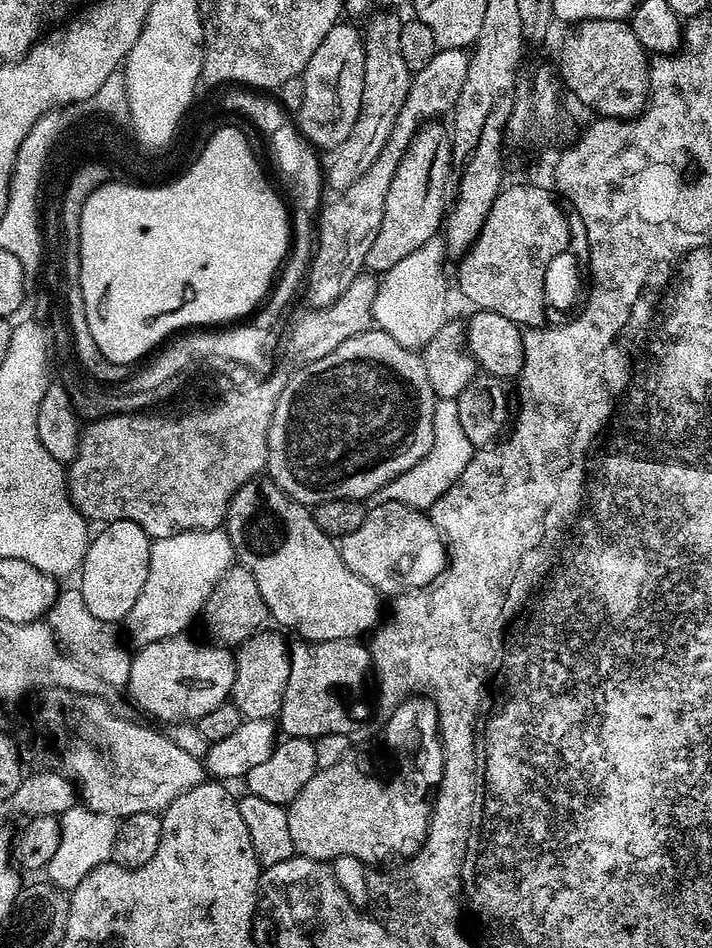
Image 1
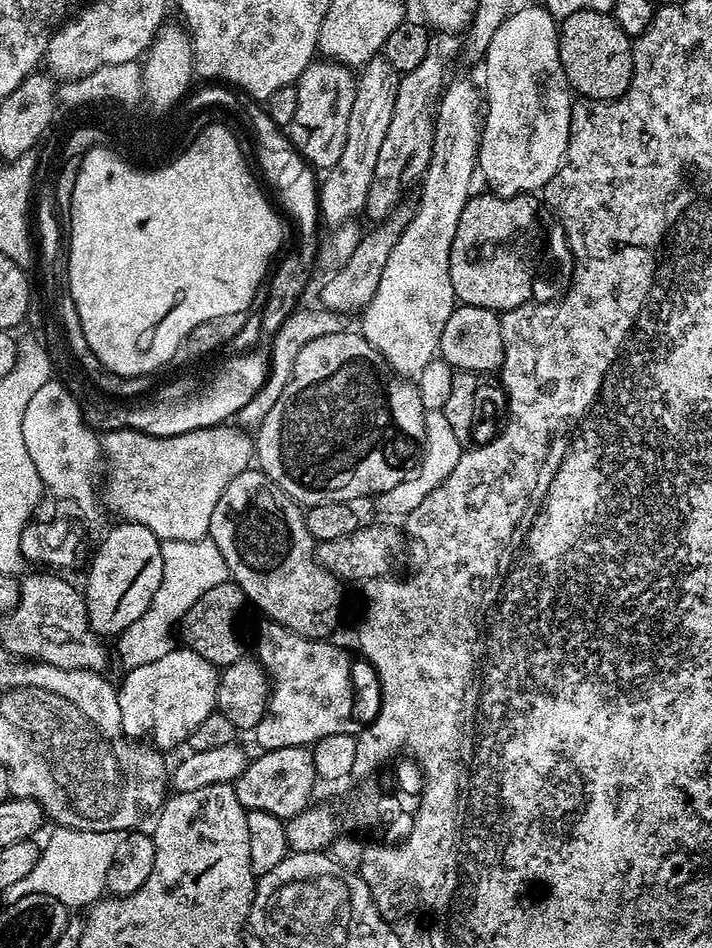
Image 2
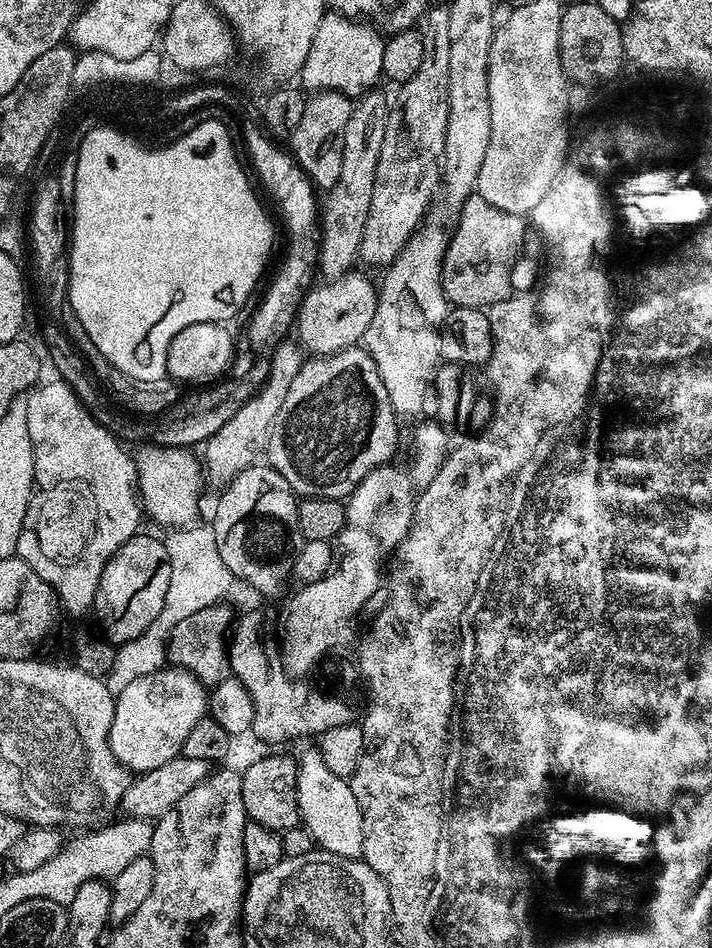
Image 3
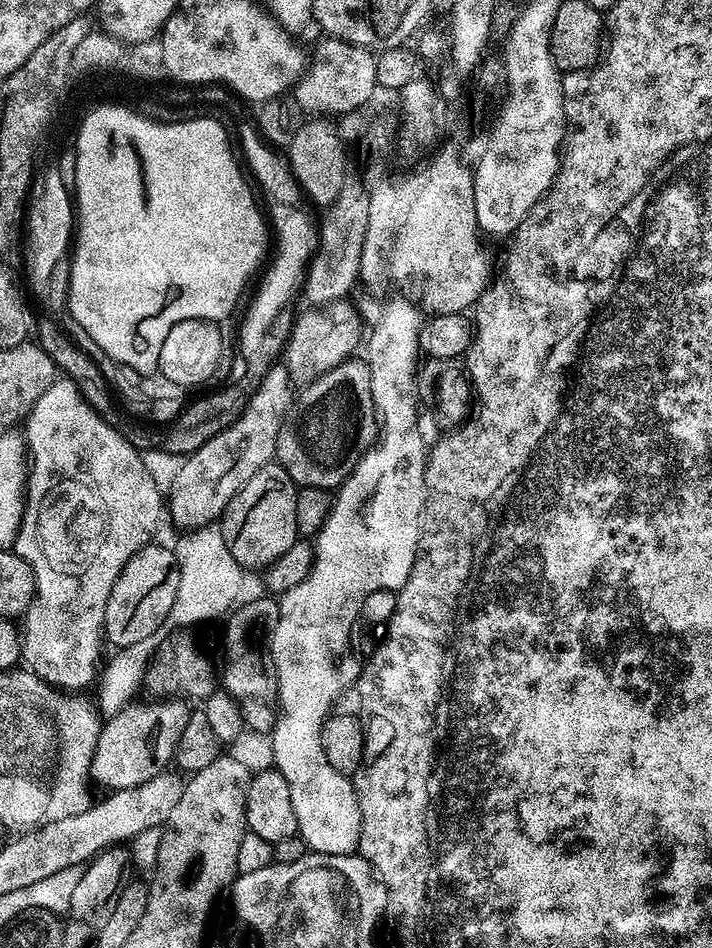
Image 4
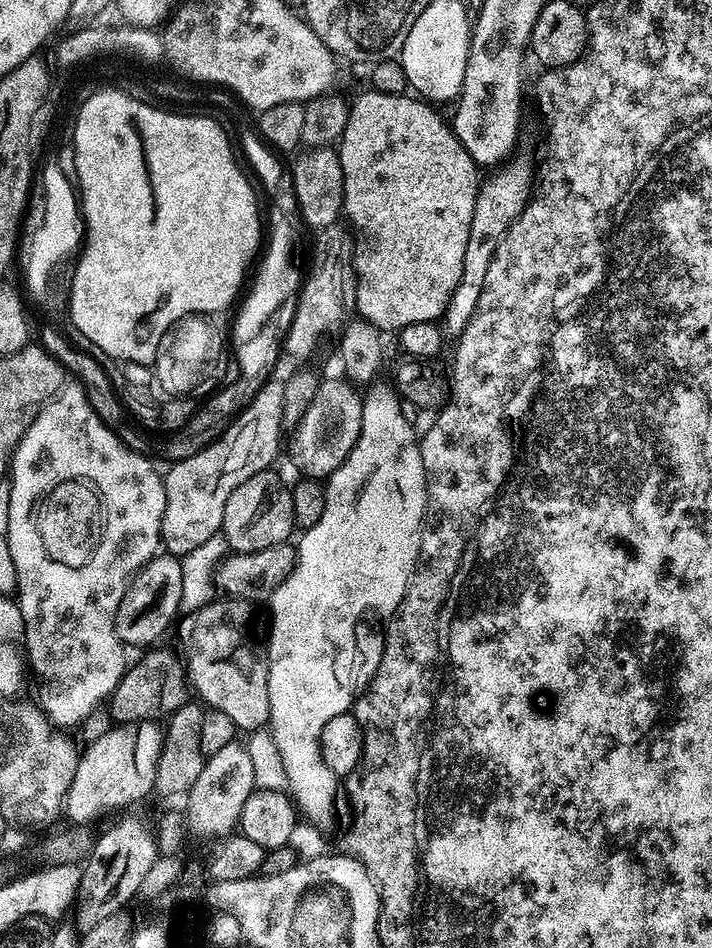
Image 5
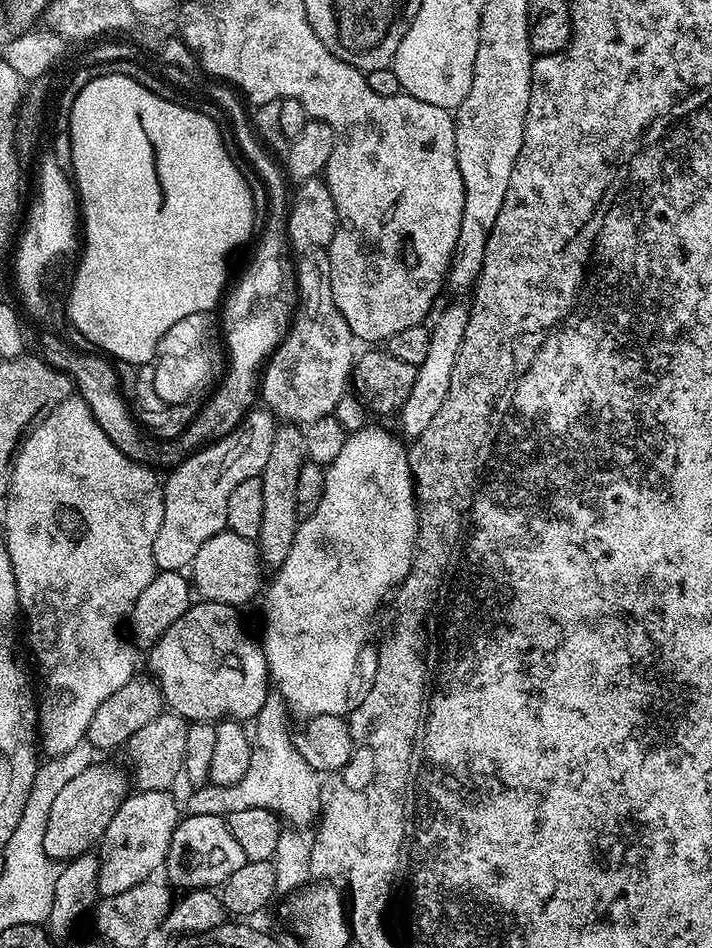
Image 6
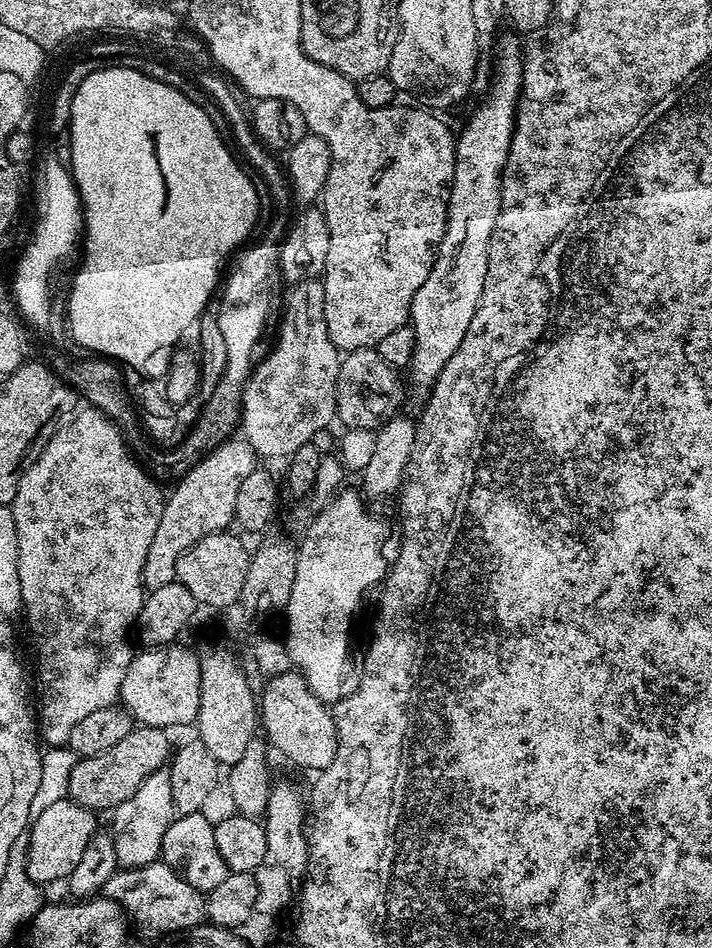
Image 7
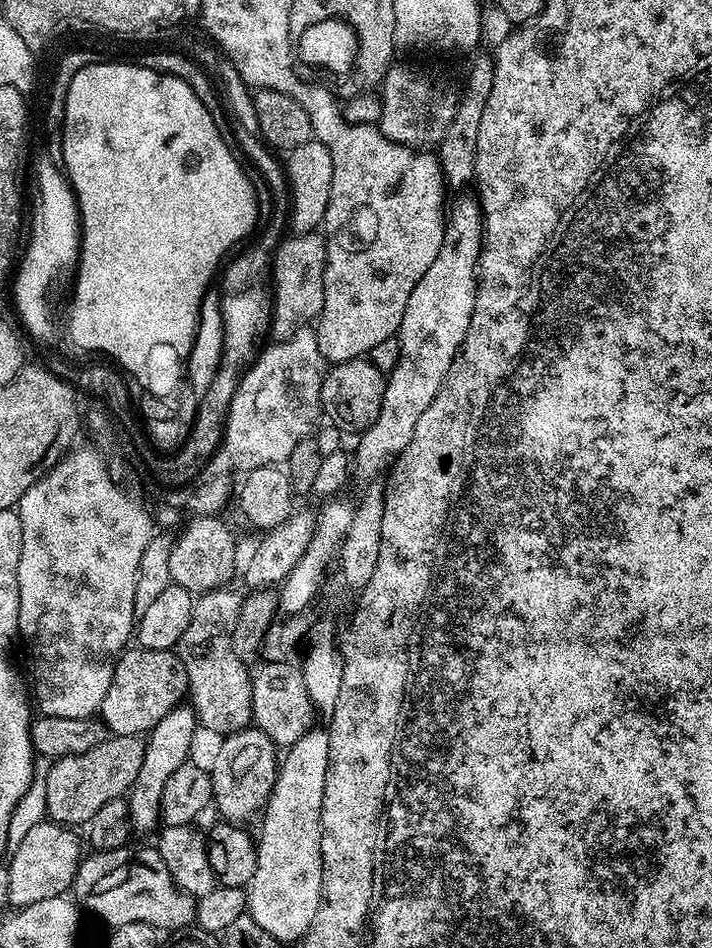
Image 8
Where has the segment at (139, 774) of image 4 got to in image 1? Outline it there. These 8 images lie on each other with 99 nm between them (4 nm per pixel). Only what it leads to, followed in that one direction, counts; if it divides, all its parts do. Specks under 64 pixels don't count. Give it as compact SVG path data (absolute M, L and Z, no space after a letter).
M184 634L168 636L165 640L143 645L140 653L131 657L126 687L133 702L156 720L195 722L225 699L225 685L224 688L220 685L224 680L223 670L216 668L208 656L192 656L188 660L188 638Z

